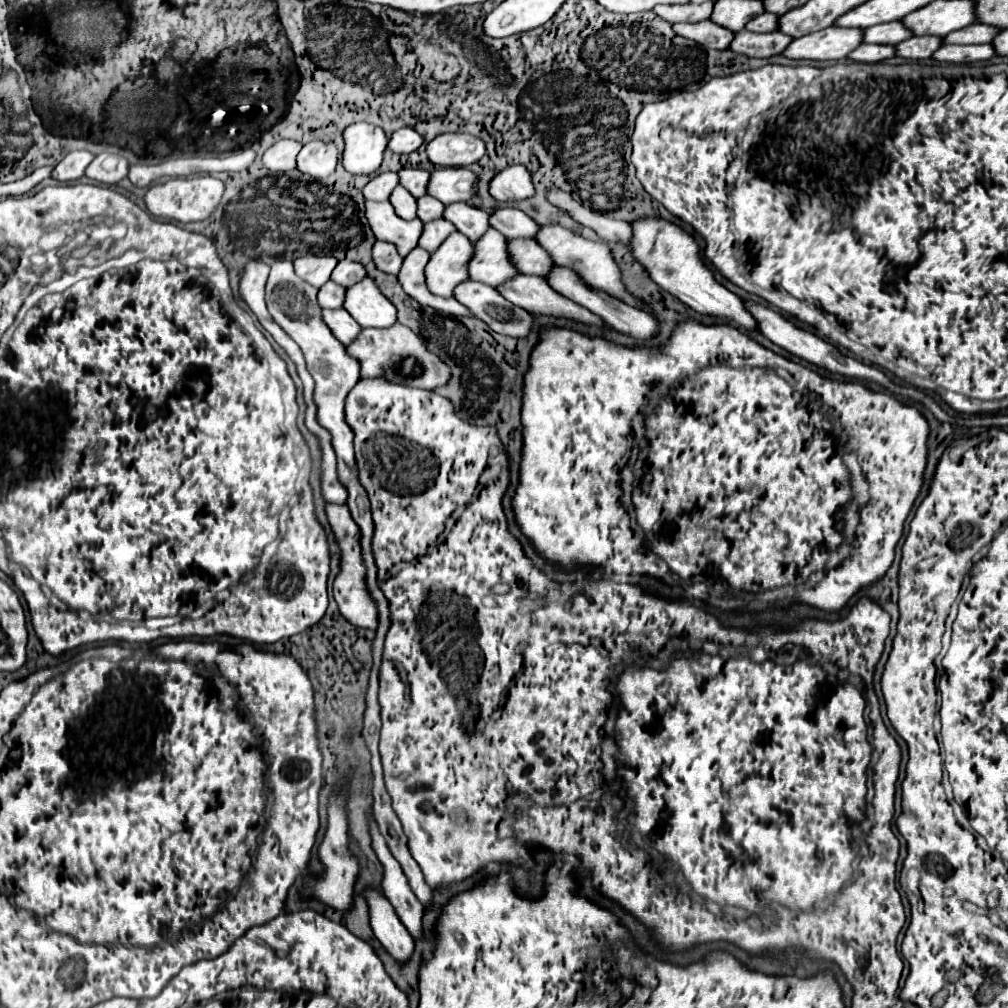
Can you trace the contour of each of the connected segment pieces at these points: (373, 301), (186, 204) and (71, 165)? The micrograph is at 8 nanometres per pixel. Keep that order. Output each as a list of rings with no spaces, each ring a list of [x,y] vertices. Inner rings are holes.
[[[368,276],[346,288],[344,308],[362,328],[386,328],[396,322],[396,308]]]
[[[196,176],[196,178],[172,178],[166,184],[154,184],[144,194],[146,210],[158,218],[170,218],[176,222],[198,222],[206,220],[224,194],[224,184],[212,176]]]
[[[78,150],[78,152],[68,152],[52,170],[52,178],[58,182],[72,182],[84,176],[86,166],[92,162],[94,154]]]

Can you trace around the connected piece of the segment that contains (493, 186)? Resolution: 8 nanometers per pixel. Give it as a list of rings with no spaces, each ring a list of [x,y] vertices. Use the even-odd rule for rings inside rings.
[[[520,164],[508,166],[490,180],[488,192],[498,202],[514,202],[530,198],[534,194],[530,172]]]

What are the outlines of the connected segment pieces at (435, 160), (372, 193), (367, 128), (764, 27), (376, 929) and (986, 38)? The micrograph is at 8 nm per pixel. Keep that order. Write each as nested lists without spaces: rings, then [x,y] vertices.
[[[440,134],[426,144],[426,156],[436,166],[464,168],[486,154],[484,142],[470,134]]]
[[[382,172],[382,174],[374,176],[362,188],[362,194],[366,200],[388,200],[394,186],[398,186],[398,174],[396,172]]]
[[[354,122],[342,132],[344,152],[342,166],[350,174],[374,174],[382,164],[386,150],[386,134],[368,122]]]
[[[764,12],[764,14],[756,16],[756,18],[752,18],[752,20],[746,24],[746,30],[750,30],[750,32],[774,32],[776,26],[778,26],[776,22],[778,22],[778,16],[776,16],[776,14]]]
[[[368,886],[364,890],[364,898],[370,908],[370,926],[374,936],[396,960],[400,962],[408,960],[414,950],[414,940],[406,930],[406,926],[396,916],[396,910],[392,908],[392,904],[374,886]]]
[[[972,24],[942,38],[942,44],[988,44],[1000,30],[986,24]]]

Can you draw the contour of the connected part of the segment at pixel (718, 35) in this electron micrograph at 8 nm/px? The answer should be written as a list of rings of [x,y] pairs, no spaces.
[[[710,20],[698,22],[698,24],[674,24],[672,26],[674,34],[680,34],[682,38],[688,38],[704,48],[714,48],[714,50],[724,50],[732,42],[734,34],[722,26],[716,26]]]

